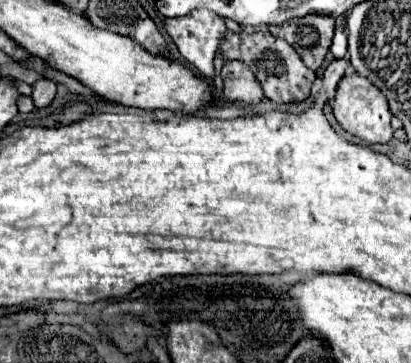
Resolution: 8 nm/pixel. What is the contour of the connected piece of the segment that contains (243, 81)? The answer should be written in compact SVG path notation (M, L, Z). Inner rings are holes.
M226 62L222 66L222 82L224 82L224 98L242 102L242 104L258 104L264 94L262 86L252 74L252 70L246 64L240 62Z

